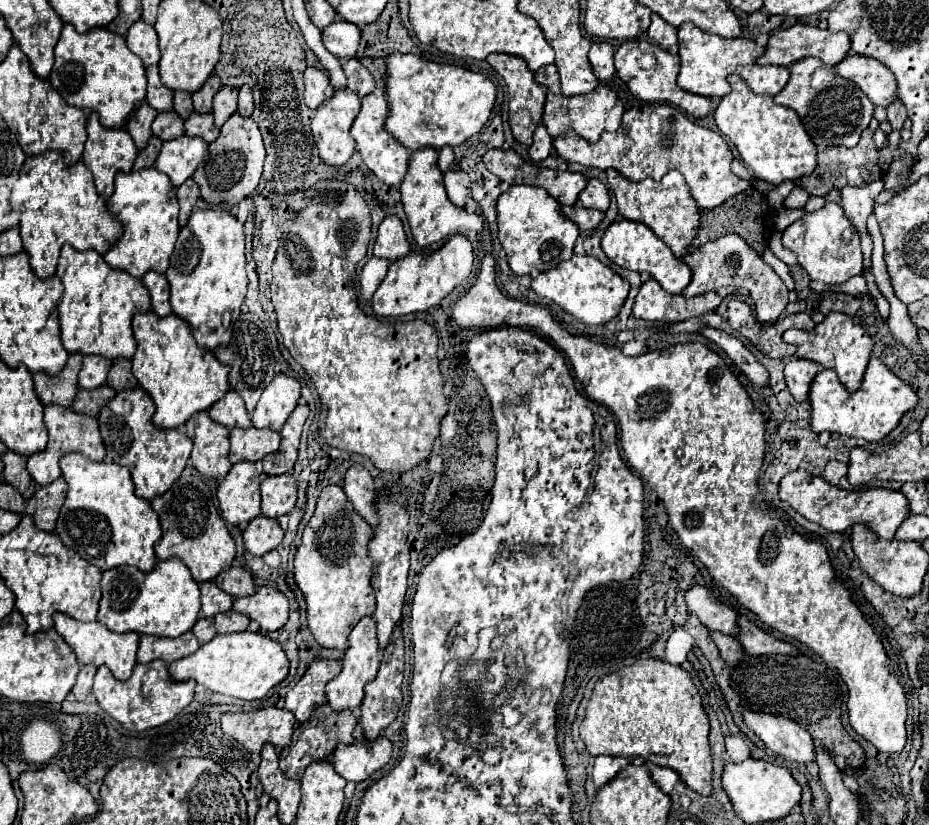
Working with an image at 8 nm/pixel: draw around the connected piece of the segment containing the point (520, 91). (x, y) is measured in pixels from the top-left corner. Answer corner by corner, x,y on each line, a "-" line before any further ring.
491,54
487,58
487,62
503,76
503,80
507,82
507,94
509,94
509,126
511,132
515,136
517,142
529,146
533,140
533,132
541,122
541,114
543,114
543,106
545,106
545,94
547,88
535,82
535,74
527,68
527,62
519,56
513,54

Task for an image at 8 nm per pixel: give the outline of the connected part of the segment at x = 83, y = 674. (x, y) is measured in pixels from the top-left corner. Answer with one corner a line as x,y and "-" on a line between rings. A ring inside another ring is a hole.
83,666
79,670
79,676
77,676
77,684
73,686
71,694
75,696
75,700
85,700
87,694
91,692
91,686
93,686
93,676
97,672
97,666

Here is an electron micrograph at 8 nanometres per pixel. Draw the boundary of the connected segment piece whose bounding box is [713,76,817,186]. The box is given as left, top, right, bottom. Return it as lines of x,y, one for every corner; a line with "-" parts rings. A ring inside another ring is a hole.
729,76
729,84
733,90
721,98
713,118
721,134
735,144
737,152
755,176
779,186
785,180
799,180
801,176
811,174
817,166
817,148
811,144
799,116
795,116
791,108
775,104
771,96
751,92
749,86
737,76

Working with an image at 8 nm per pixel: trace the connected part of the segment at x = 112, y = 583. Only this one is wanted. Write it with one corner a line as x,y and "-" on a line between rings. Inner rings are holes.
179,558
159,560
151,572
141,572
135,566
117,566
103,572
101,578
101,602
97,620
105,624
113,632
137,632
137,634
153,634
153,636
181,636
189,632
199,618
201,602
199,602
199,584
193,580
189,568

